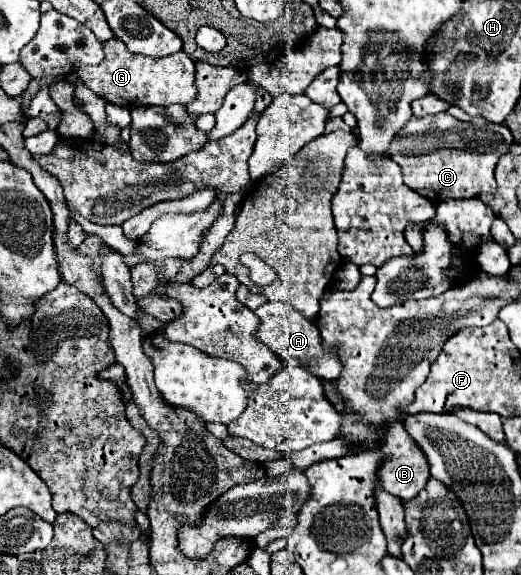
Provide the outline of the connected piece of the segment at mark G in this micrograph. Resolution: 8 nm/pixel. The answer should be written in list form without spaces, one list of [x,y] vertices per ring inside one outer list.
[[[111,38],[103,42],[105,58],[97,66],[81,66],[77,76],[89,86],[97,96],[105,98],[111,104],[125,106],[129,110],[139,106],[173,106],[187,104],[195,98],[195,64],[193,60],[177,52],[165,58],[151,58],[133,54],[119,38]]]

